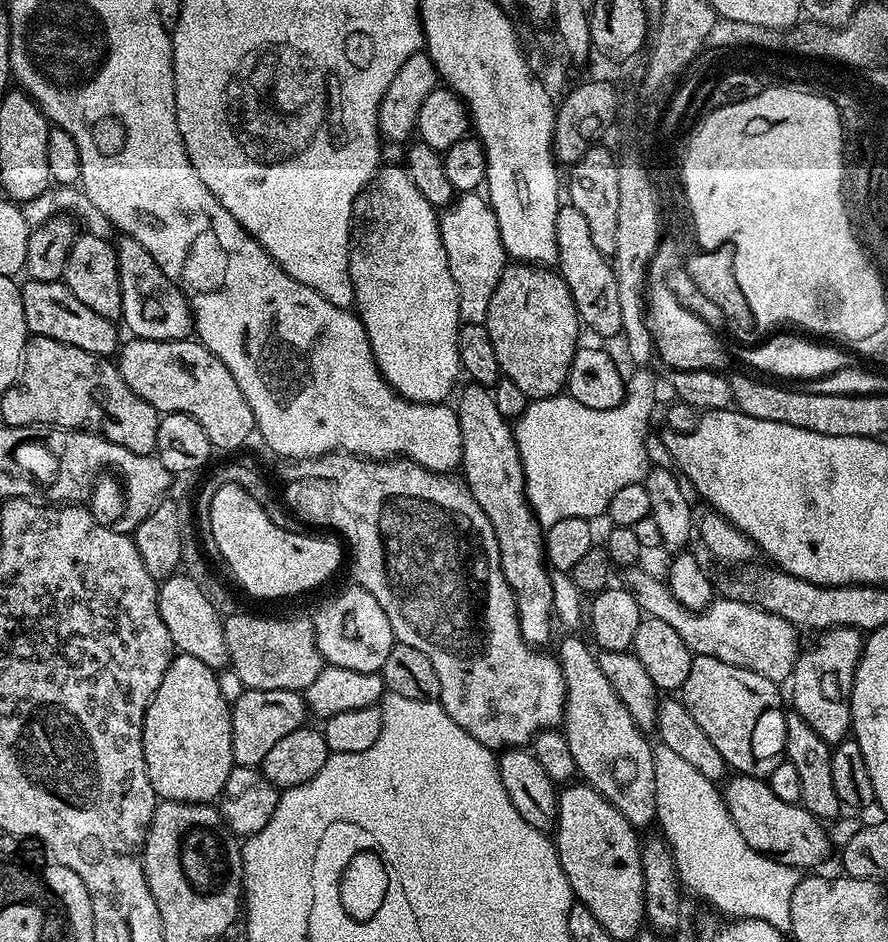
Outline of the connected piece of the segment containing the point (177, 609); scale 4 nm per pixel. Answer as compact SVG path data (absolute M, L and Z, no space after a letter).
M186 574L168 577L159 585L156 601L158 610L162 614L162 622L166 622L166 630L170 630L173 645L180 652L199 658L213 670L220 670L220 667L228 664L223 619L191 578Z

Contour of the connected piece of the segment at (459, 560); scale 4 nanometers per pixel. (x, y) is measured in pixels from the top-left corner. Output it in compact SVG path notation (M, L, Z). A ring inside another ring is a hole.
M330 452L327 456L317 456L310 469L314 474L322 474L335 483L340 501L350 513L352 532L346 536L346 540L352 543L352 572L356 575L355 583L374 594L374 598L378 598L378 606L382 606L382 610L386 610L386 618L390 618L393 637L401 644L414 646L414 650L422 650L422 654L426 654L426 658L434 662L434 670L438 670L440 679L439 707L444 708L446 714L450 714L450 718L454 718L454 722L458 722L458 726L466 730L466 734L478 738L478 742L493 750L523 748L531 745L540 732L555 729L563 721L564 705L568 702L564 671L560 669L560 661L555 655L547 656L544 650L537 650L520 633L515 594L502 574L496 531L494 526L490 526L490 518L486 518L482 506L474 502L467 484L457 477L456 481L452 474L429 472L412 460L370 460L362 456L351 456L348 452Z

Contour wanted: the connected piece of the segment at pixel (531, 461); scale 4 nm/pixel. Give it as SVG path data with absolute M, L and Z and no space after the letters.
M561 394L551 396L545 400L532 400L528 408L515 421L514 431L516 433L516 445L518 454L522 458L522 470L524 471L524 488L528 491L528 500L532 505L532 511L536 513L536 520L539 521L541 529L548 529L554 526L562 518L582 518L583 520L592 520L596 516L603 517L608 511L610 500L622 486L641 483L649 474L650 463L648 464L648 424L653 419L653 415L648 413L648 400L640 400L640 396L632 396L632 400L624 397L623 404L614 406L610 410L590 410L590 406L582 406L573 396Z

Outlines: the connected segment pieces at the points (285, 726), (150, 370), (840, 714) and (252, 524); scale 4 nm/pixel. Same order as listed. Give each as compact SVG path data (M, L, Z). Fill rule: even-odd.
M244 688L237 700L231 701L232 710L232 759L242 768L259 768L266 753L281 738L294 730L305 727L304 716L309 715L308 705L301 693L290 690L254 690Z
M132 338L119 349L118 352L118 367L122 378L126 382L126 386L130 386L130 390L134 390L134 394L138 394L138 398L142 398L146 402L150 402L150 406L154 406L157 412L167 414L169 412L181 412L187 416L192 416L202 426L202 430L206 430L206 434L210 438L213 449L220 450L225 448L226 451L232 452L235 448L240 448L247 442L256 432L256 423L254 422L254 414L250 410L250 402L246 402L246 398L242 394L242 390L238 390L238 382L234 382L234 374L230 374L230 370L226 370L226 366L218 359L215 354L209 350L206 345L201 344L195 338L187 340L142 340Z
M830 628L819 633L812 649L801 651L790 677L791 707L830 746L849 735L852 727L852 687L864 652L865 637L858 628Z
M224 484L207 501L208 528L212 531L212 540L220 551L222 559L228 563L230 571L236 575L236 580L252 596L260 600L280 600L283 596L300 596L319 584L324 584L340 568L340 544L336 540L327 540L327 535L312 534L304 536L303 531L291 532L282 530L282 526L274 526L270 522L270 514L242 490L237 484Z

